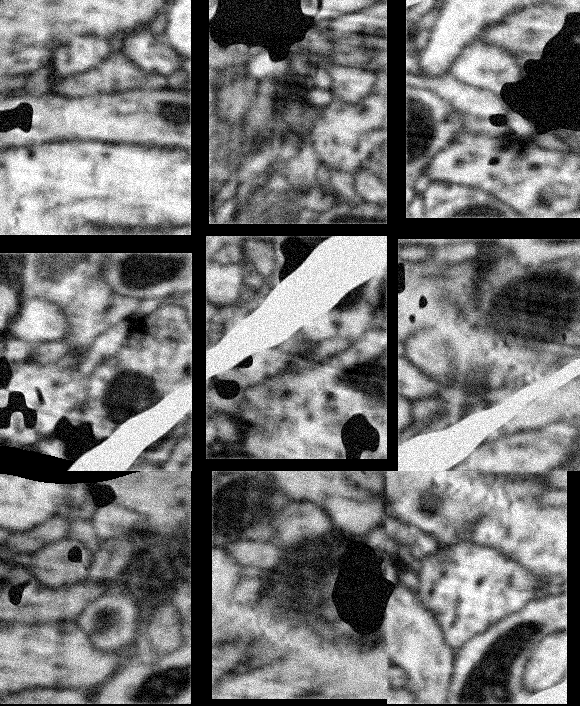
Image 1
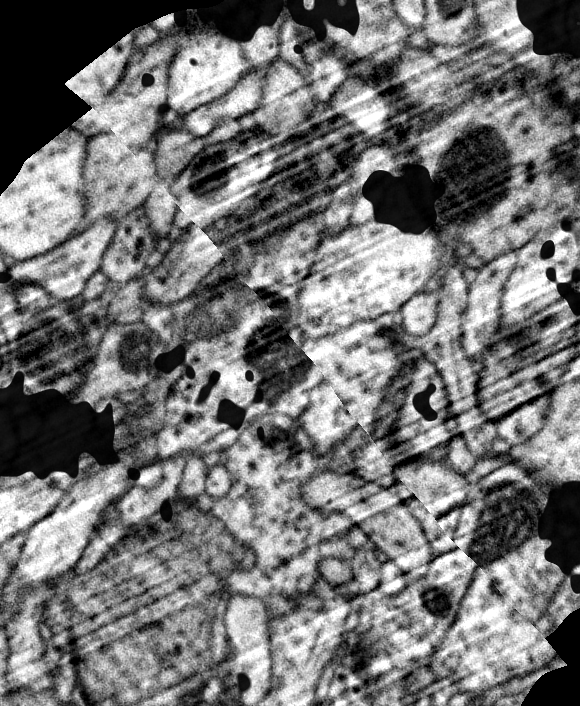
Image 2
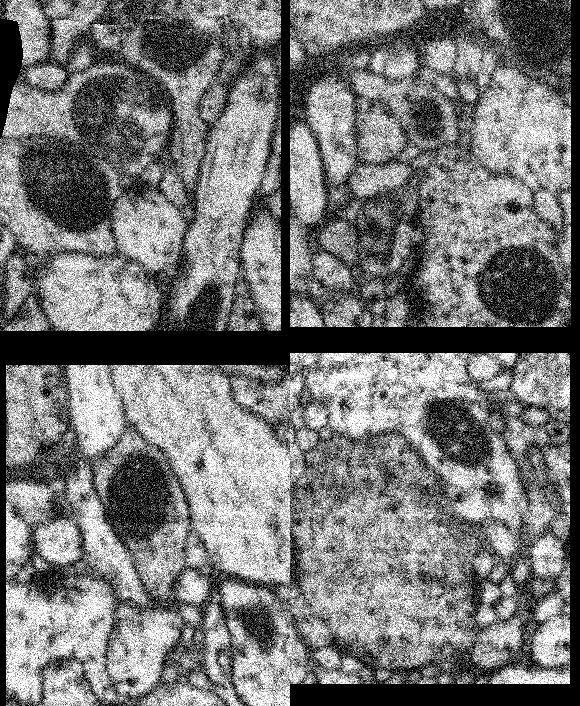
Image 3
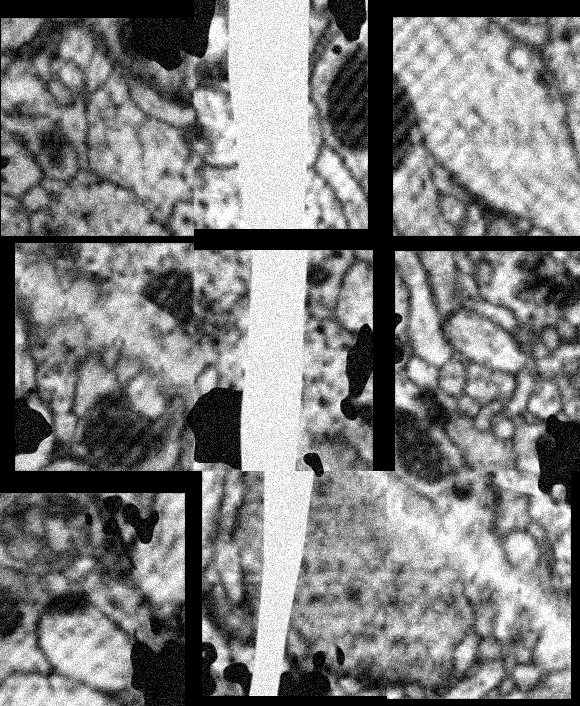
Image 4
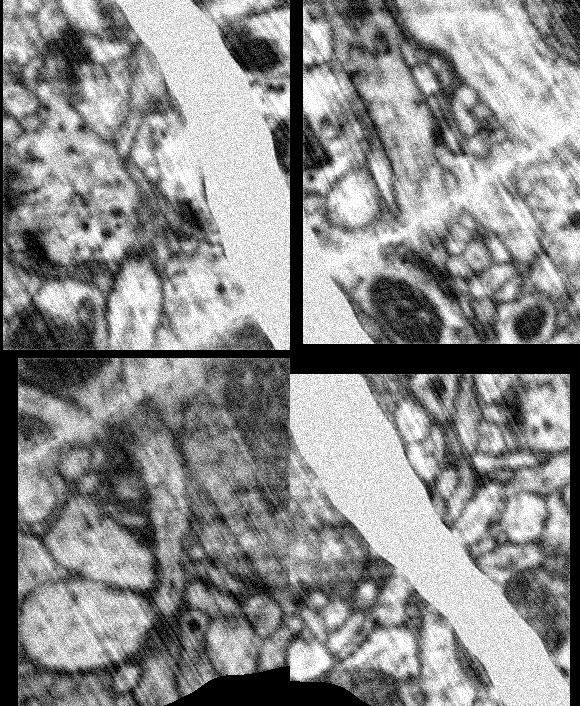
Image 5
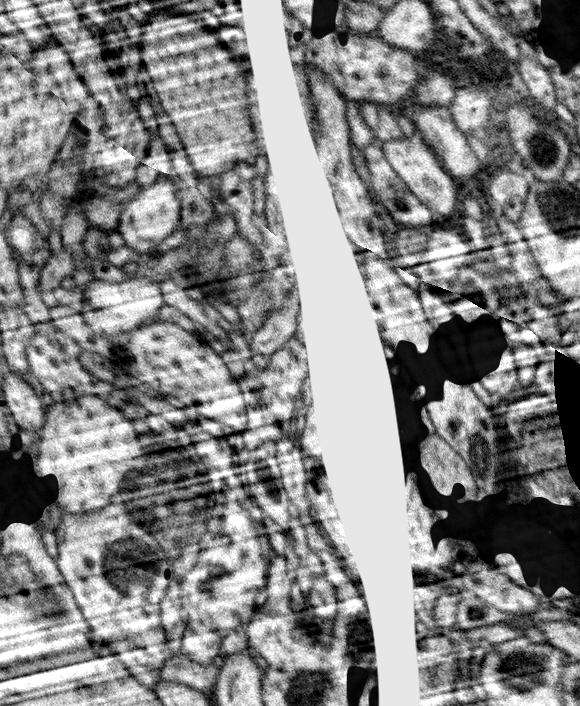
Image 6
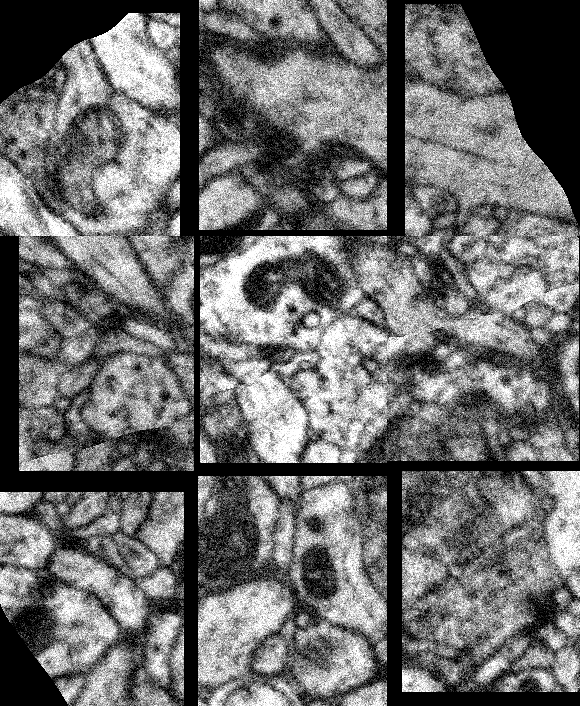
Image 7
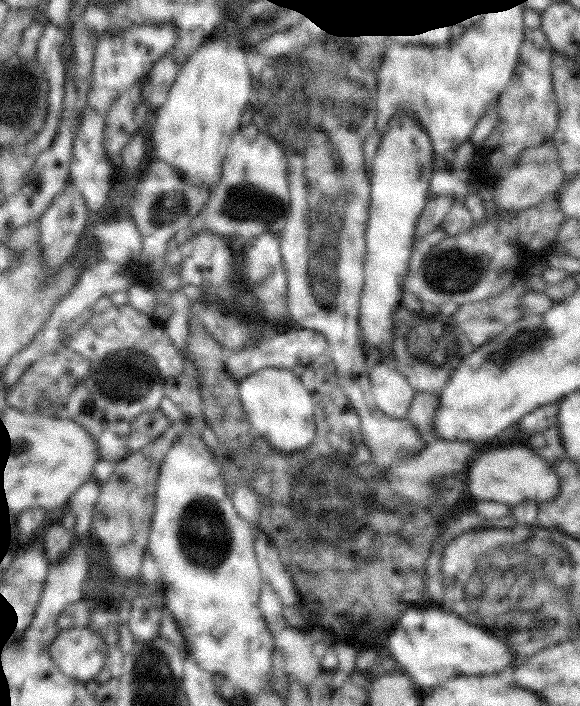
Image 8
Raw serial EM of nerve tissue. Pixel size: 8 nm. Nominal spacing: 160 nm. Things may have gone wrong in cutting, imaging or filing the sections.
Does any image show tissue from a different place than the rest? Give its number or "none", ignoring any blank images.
6

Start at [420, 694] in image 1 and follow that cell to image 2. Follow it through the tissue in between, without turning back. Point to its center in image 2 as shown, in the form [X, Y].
[381, 514]

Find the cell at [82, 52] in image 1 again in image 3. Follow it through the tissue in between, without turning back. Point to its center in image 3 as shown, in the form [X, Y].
[336, 275]

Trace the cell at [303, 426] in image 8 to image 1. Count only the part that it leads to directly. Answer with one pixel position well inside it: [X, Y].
[552, 656]

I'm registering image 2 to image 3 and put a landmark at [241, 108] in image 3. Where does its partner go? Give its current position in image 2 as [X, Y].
[141, 436]

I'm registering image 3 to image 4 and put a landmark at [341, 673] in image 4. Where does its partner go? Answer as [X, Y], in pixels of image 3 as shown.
[340, 644]

